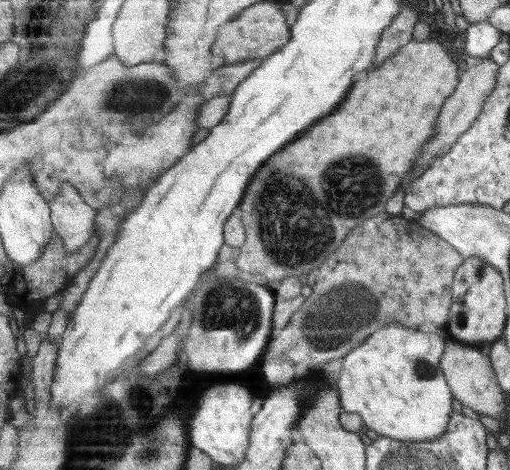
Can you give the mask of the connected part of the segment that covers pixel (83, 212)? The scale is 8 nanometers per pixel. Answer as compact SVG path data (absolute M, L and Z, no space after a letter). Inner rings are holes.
M71 183L63 185L58 197L50 204L54 232L62 237L67 251L77 253L92 239L98 211L89 206Z

